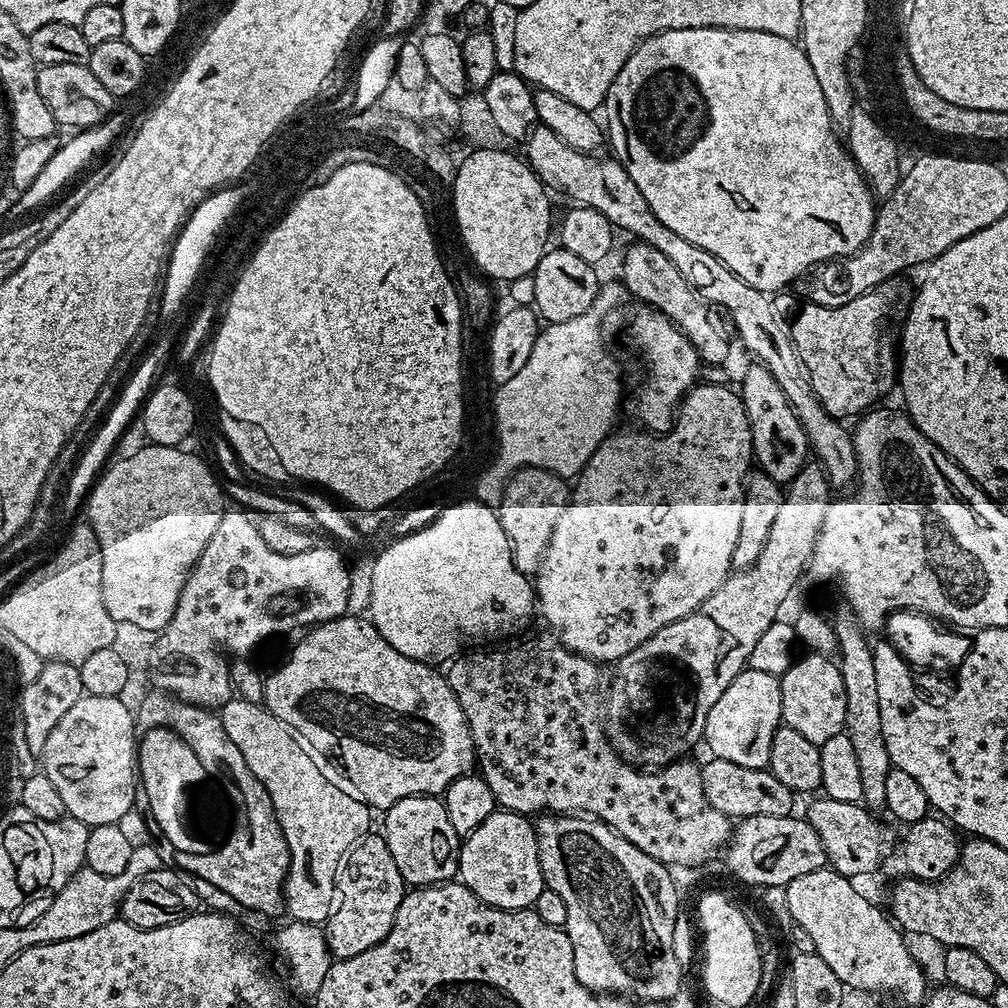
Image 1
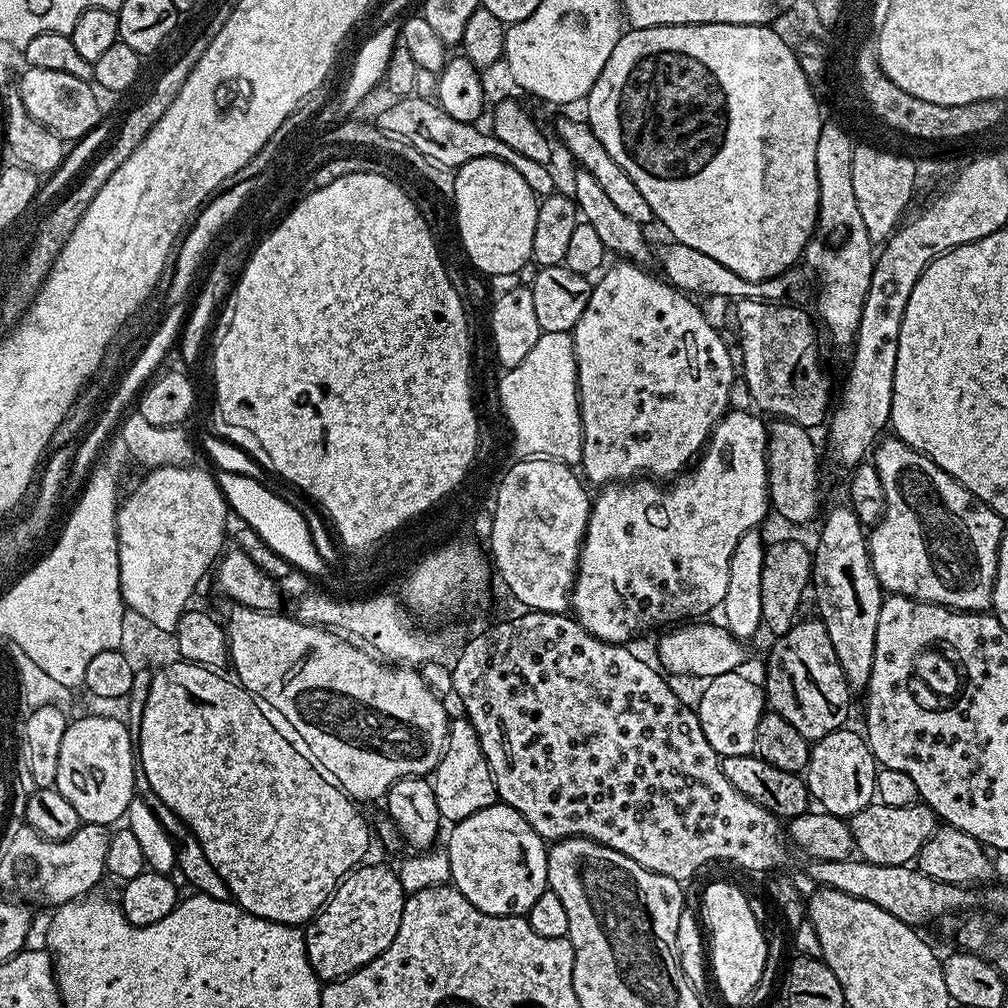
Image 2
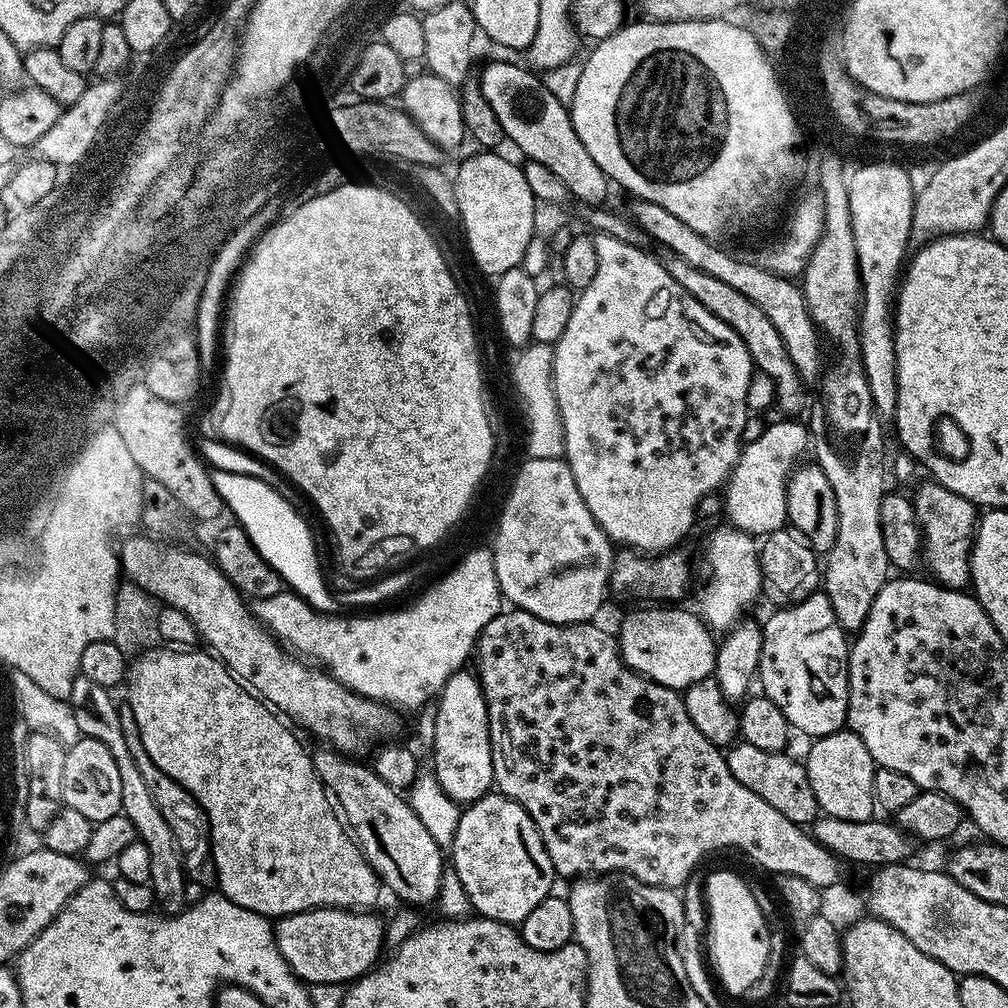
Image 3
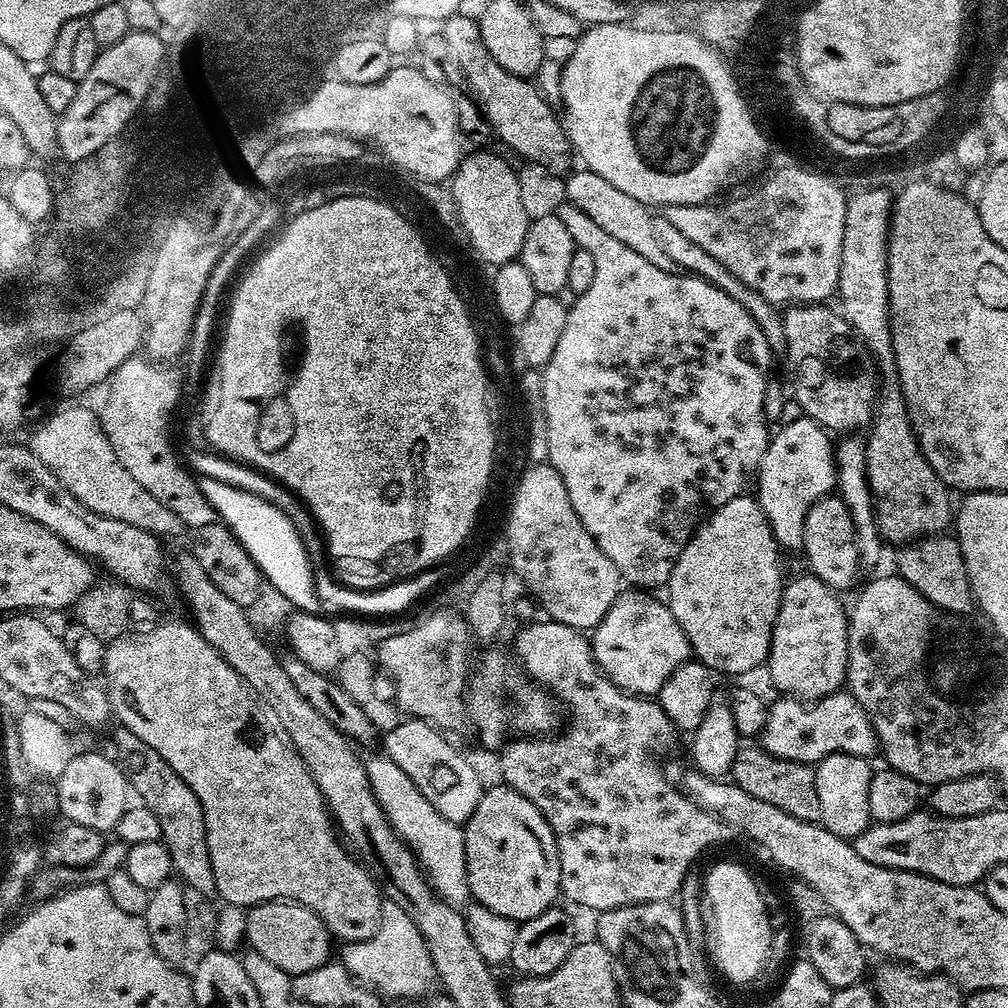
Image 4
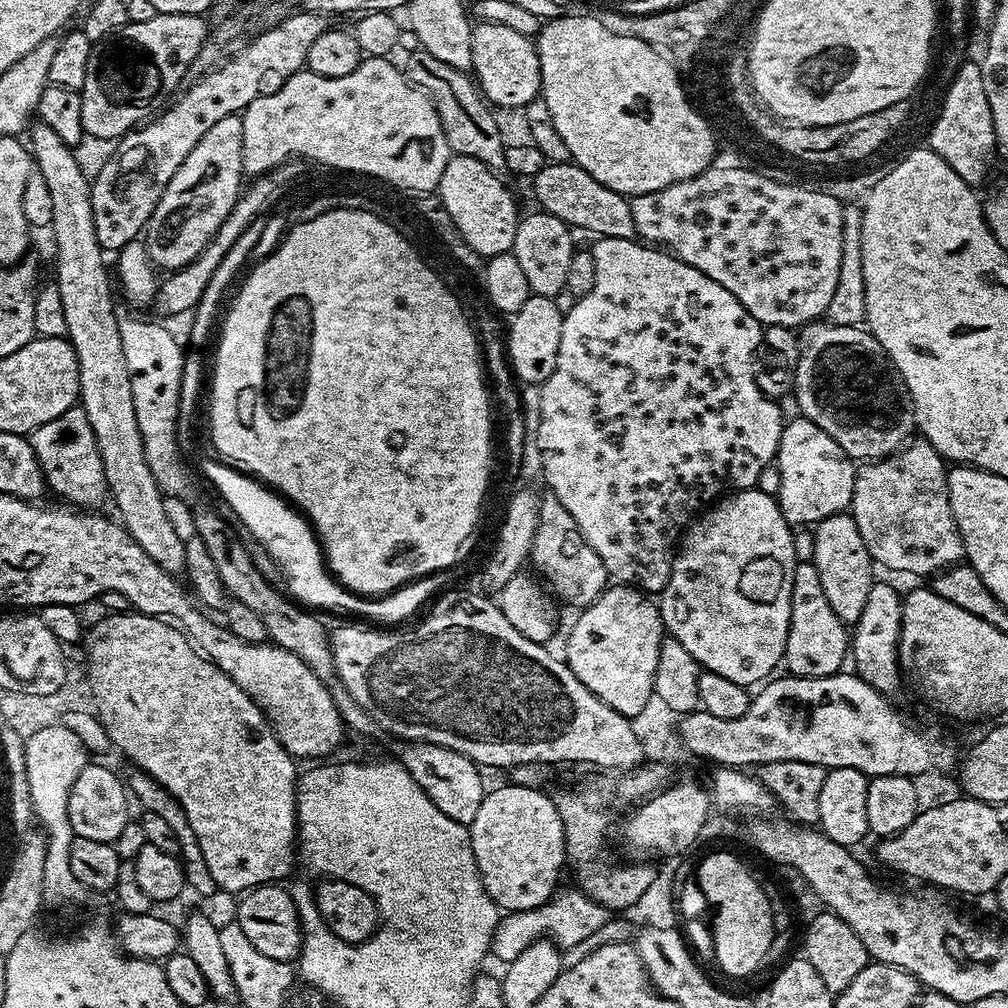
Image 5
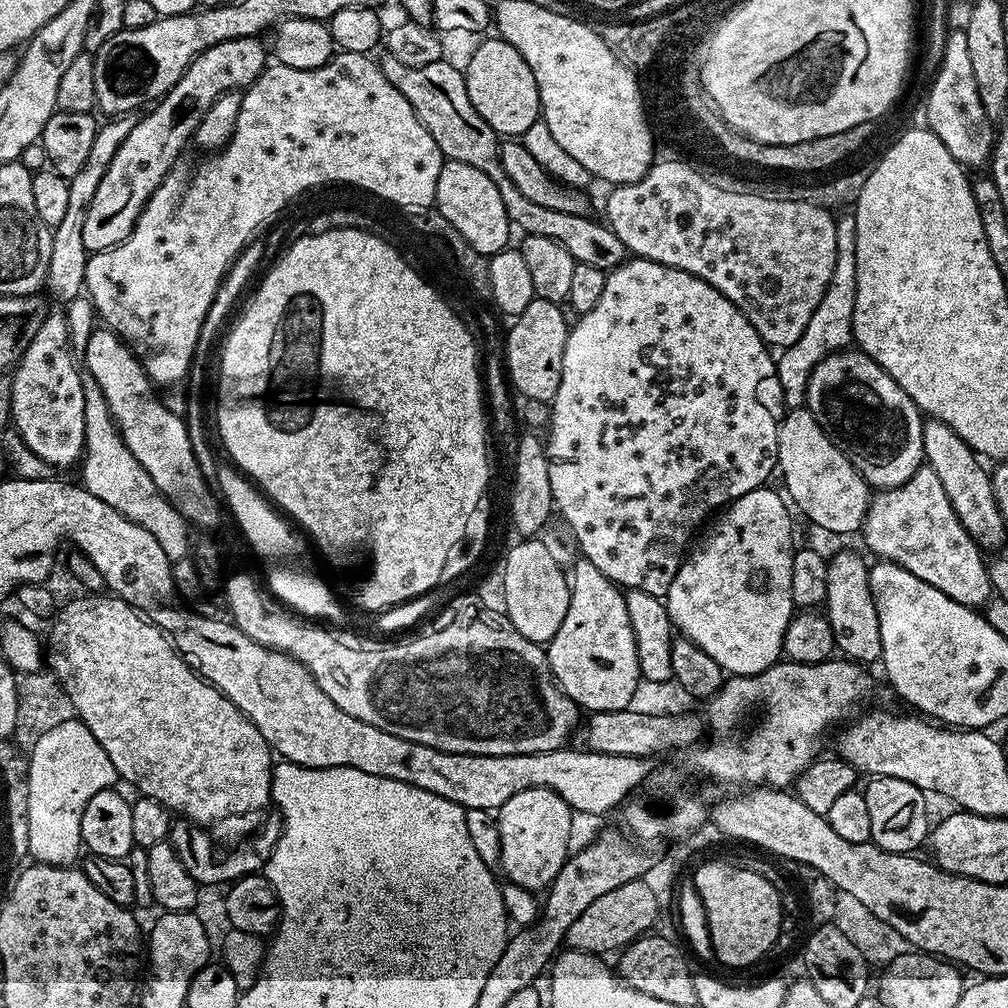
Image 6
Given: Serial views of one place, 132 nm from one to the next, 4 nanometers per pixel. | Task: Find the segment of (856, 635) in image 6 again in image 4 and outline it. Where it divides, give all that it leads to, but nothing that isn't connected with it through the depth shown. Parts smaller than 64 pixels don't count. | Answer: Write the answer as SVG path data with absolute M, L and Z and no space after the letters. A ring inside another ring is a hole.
M829 494L813 504L803 526L803 555L811 566L811 573L835 592L843 592L856 580L861 559L857 550L853 519L839 495Z

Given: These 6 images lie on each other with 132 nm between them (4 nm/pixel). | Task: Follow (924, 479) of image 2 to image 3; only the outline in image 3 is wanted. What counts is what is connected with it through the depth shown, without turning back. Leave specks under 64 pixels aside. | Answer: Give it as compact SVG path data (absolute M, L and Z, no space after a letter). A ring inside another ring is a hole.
M927 483L918 485L916 493L910 496L916 521L920 523L923 563L928 563L935 583L943 584L945 588L967 589L972 574L972 537L976 535L978 523L977 505L962 498L962 494L954 494L954 490L946 490L946 486Z

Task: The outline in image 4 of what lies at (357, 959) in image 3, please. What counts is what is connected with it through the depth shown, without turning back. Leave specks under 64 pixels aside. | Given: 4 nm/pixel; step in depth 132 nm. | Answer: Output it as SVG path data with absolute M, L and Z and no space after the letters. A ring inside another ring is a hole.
M267 900L251 905L244 918L244 940L249 949L274 962L292 978L317 970L334 956L334 937L322 918L294 900Z

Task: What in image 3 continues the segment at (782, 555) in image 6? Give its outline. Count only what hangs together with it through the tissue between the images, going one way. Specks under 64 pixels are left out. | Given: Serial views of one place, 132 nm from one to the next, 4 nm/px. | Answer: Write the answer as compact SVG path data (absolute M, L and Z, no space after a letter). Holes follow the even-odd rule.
M731 526L723 527L709 538L708 545L704 548L704 568L708 573L705 574L704 585L701 586L700 593L696 596L697 602L700 603L700 608L698 607L700 619L716 634L727 633L729 628L741 623L746 616L744 611L762 596L757 541L747 532L740 532Z

